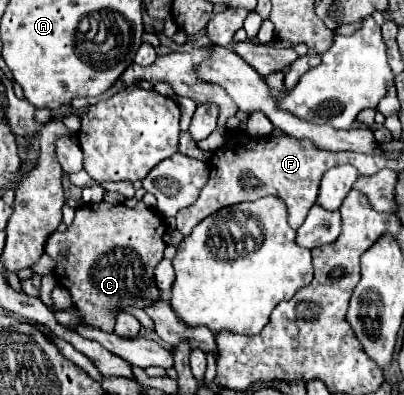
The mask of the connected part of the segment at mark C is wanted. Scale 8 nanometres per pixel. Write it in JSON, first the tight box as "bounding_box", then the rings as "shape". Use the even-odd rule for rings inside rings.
{"bounding_box":[45,202,165,332],"shape":[[[143,202],[135,208],[123,204],[85,204],[77,208],[73,224],[65,232],[53,232],[45,244],[51,258],[59,258],[63,248],[69,248],[67,258],[57,262],[55,276],[71,292],[73,304],[81,314],[83,324],[113,332],[115,318],[127,308],[149,308],[161,300],[161,290],[155,282],[155,266],[163,260],[165,232],[163,216]]]}

